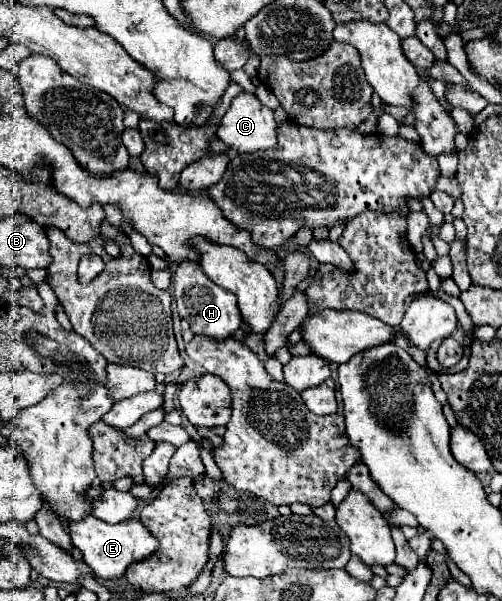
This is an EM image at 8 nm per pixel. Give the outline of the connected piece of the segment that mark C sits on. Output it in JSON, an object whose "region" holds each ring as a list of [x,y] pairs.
{"region":[[[242,92],[240,96],[236,96],[228,108],[228,112],[224,114],[224,118],[220,120],[218,126],[218,138],[230,146],[234,152],[238,154],[248,154],[248,152],[256,152],[256,150],[266,150],[266,148],[274,148],[278,138],[276,138],[276,128],[278,124],[274,122],[274,112],[266,106],[260,104],[260,100],[254,94]]]}

